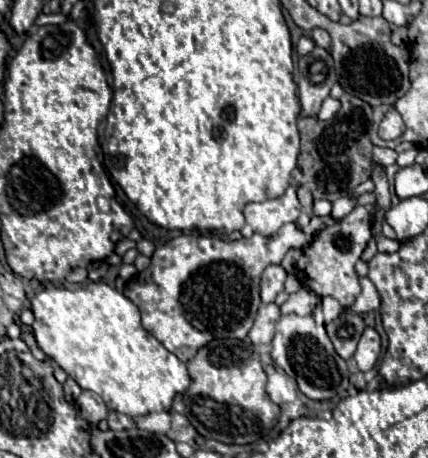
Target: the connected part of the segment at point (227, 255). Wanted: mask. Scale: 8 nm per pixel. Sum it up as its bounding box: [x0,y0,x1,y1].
[122,224,310,362]

